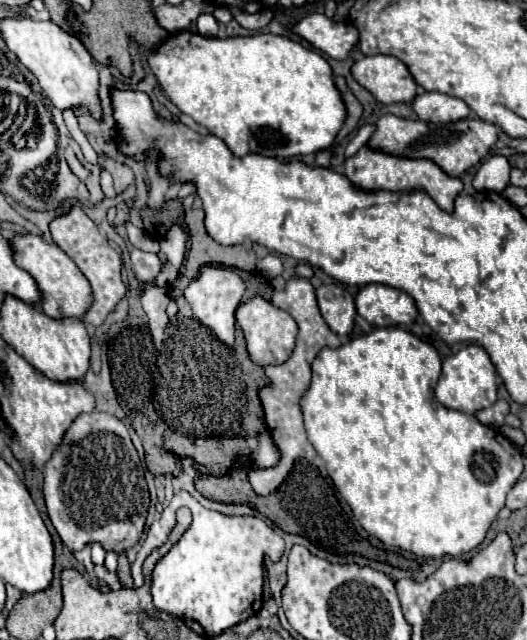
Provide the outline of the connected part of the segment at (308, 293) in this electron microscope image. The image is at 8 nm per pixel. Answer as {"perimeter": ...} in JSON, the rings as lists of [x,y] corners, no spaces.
{"perimeter":[[[291,280],[291,282],[285,284],[283,290],[273,294],[271,302],[275,306],[281,306],[283,310],[287,310],[295,318],[299,330],[293,354],[289,356],[289,360],[285,364],[265,368],[271,384],[265,386],[263,390],[259,390],[259,398],[263,402],[263,412],[265,412],[265,424],[271,430],[273,442],[275,442],[275,446],[279,450],[279,456],[281,456],[279,464],[273,466],[273,468],[251,468],[247,472],[251,488],[257,494],[261,494],[261,496],[273,492],[285,480],[285,476],[289,474],[289,470],[293,468],[293,462],[297,458],[307,458],[309,462],[313,462],[317,458],[315,448],[309,444],[307,436],[305,436],[305,426],[303,426],[303,414],[301,414],[301,408],[299,408],[299,398],[305,392],[305,388],[309,386],[311,362],[313,362],[315,354],[323,346],[329,346],[329,348],[341,346],[339,336],[325,324],[325,320],[323,320],[323,316],[321,316],[321,312],[317,308],[315,288],[311,286],[311,282],[305,282],[305,280],[303,282],[295,282],[295,280]]]}

